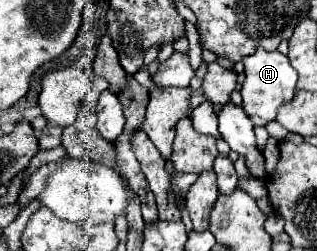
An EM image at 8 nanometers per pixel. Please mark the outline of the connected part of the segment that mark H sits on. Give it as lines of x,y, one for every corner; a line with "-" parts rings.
257,48
255,54
243,58
245,64
245,82
241,88
241,96
243,96
243,108
249,116
259,116
265,122
275,120
279,108
283,104
287,104
287,100
291,100
291,96
295,94
295,84
297,84
297,72
293,70
291,62
287,60
287,56
283,56
281,52
267,52
263,48

